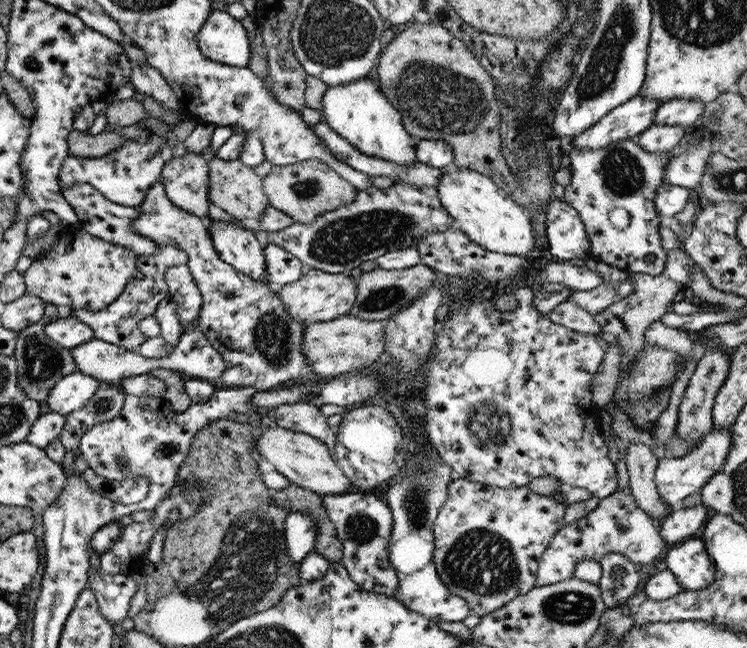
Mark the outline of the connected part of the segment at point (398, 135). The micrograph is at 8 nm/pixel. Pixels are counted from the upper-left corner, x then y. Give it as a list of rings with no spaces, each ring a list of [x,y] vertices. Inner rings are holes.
[[[372,73],[353,82],[326,87],[321,97],[320,111],[331,132],[343,138],[357,151],[395,161],[397,165],[417,162],[414,139],[403,128],[397,109],[389,104],[385,95],[379,91]]]

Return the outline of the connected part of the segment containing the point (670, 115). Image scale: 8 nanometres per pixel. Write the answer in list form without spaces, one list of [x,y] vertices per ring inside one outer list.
[[[675,98],[662,102],[651,120],[651,124],[675,124],[690,127],[700,118],[705,103],[699,99]]]

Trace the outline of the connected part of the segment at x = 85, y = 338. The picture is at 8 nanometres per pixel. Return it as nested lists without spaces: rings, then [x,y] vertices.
[[[71,314],[67,318],[59,318],[49,323],[47,327],[43,328],[43,332],[48,340],[54,341],[69,351],[81,344],[86,344],[95,337],[87,324],[83,324],[81,320],[77,320]]]

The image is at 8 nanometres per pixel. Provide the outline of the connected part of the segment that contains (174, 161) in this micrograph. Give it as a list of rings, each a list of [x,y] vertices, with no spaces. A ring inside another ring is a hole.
[[[177,153],[163,164],[158,178],[169,202],[205,222],[208,174],[207,157],[199,153]]]

